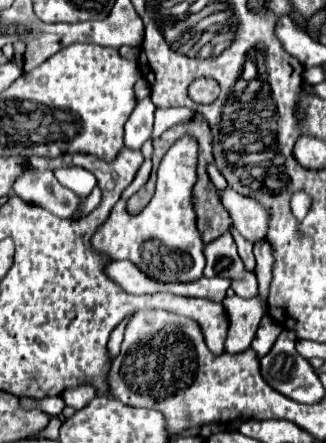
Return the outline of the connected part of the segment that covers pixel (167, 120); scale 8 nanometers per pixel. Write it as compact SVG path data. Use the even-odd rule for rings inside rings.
M156 108L156 120L154 120L154 134L152 138L158 138L162 132L166 132L168 128L172 126L178 126L178 124L188 124L196 118L196 110L190 110L190 108Z

